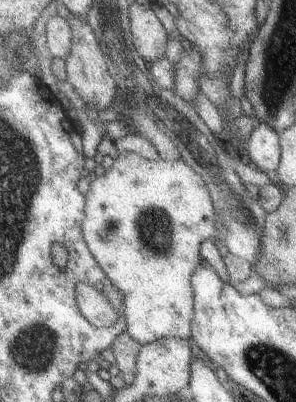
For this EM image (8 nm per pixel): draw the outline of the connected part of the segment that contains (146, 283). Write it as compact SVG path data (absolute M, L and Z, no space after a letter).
M129 152L120 154L117 160L114 160L113 166L109 168L102 176L93 177L90 191L87 196L87 218L83 224L83 230L90 244L91 250L94 252L95 258L102 265L103 270L110 276L113 284L120 290L123 296L122 313L127 318L127 332L139 340L144 345L154 342L155 340L179 337L189 340L194 335L194 318L195 318L195 295L194 295L194 274L195 270L201 266L203 260L201 248L205 240L217 239L219 228L217 228L216 204L214 203L214 195L207 184L204 176L191 166L185 159L170 161L167 159L153 160L139 153Z

